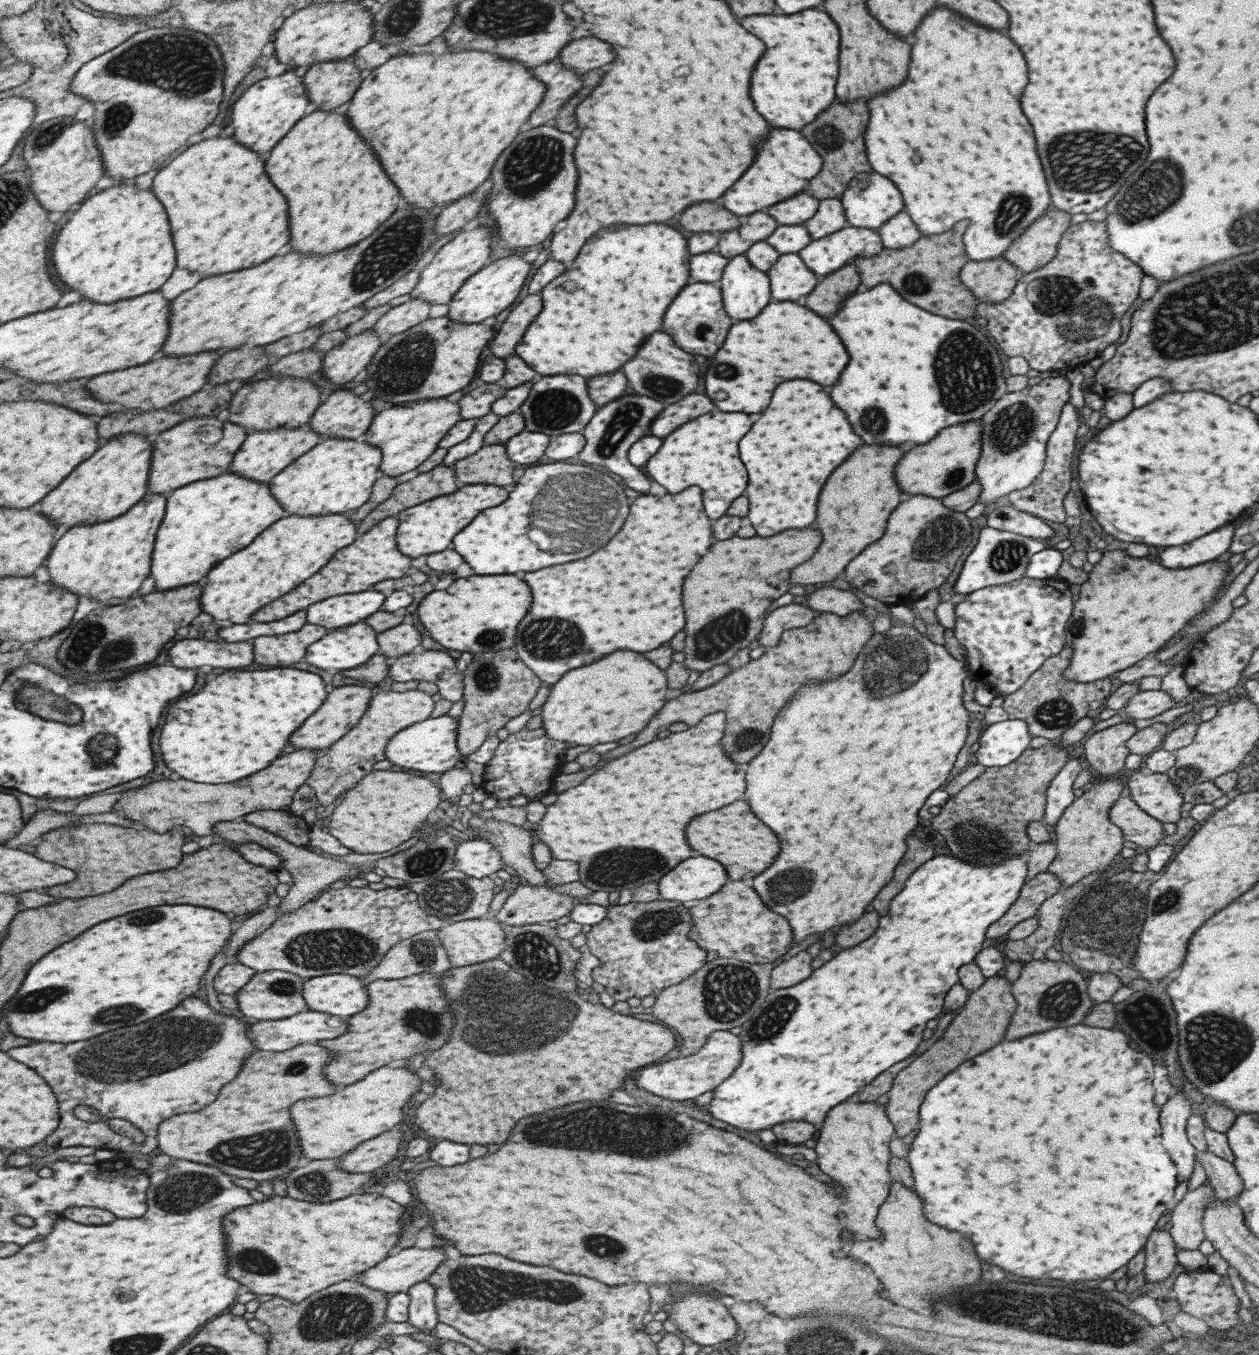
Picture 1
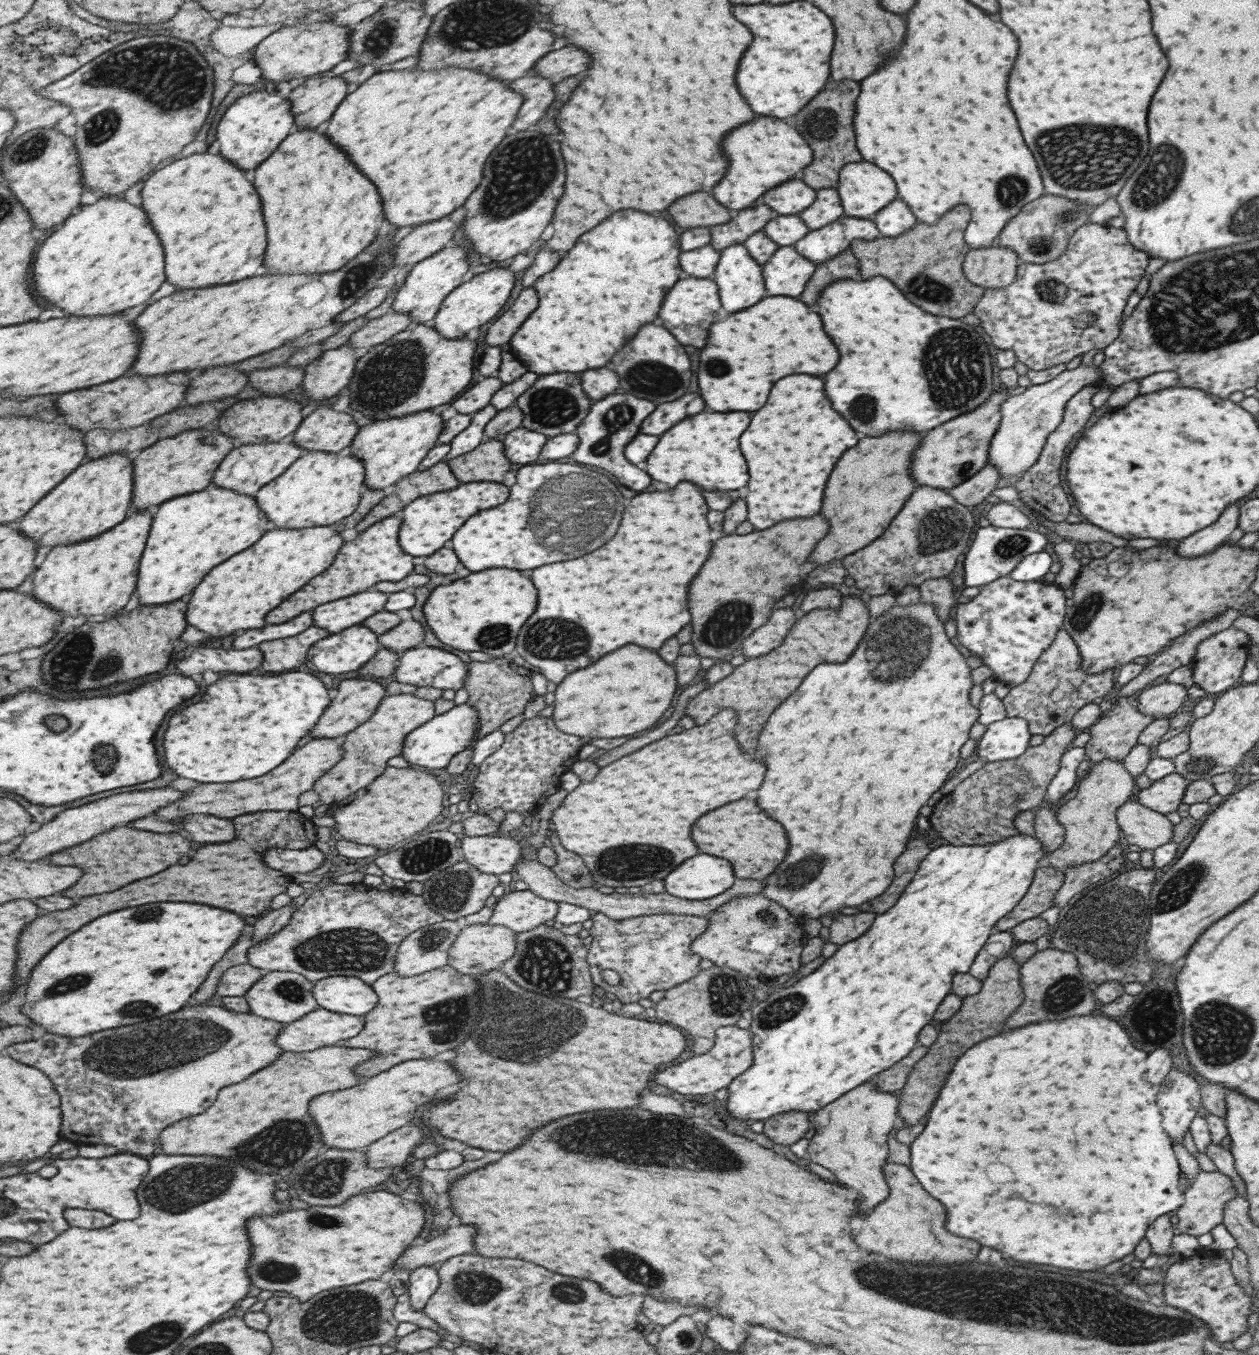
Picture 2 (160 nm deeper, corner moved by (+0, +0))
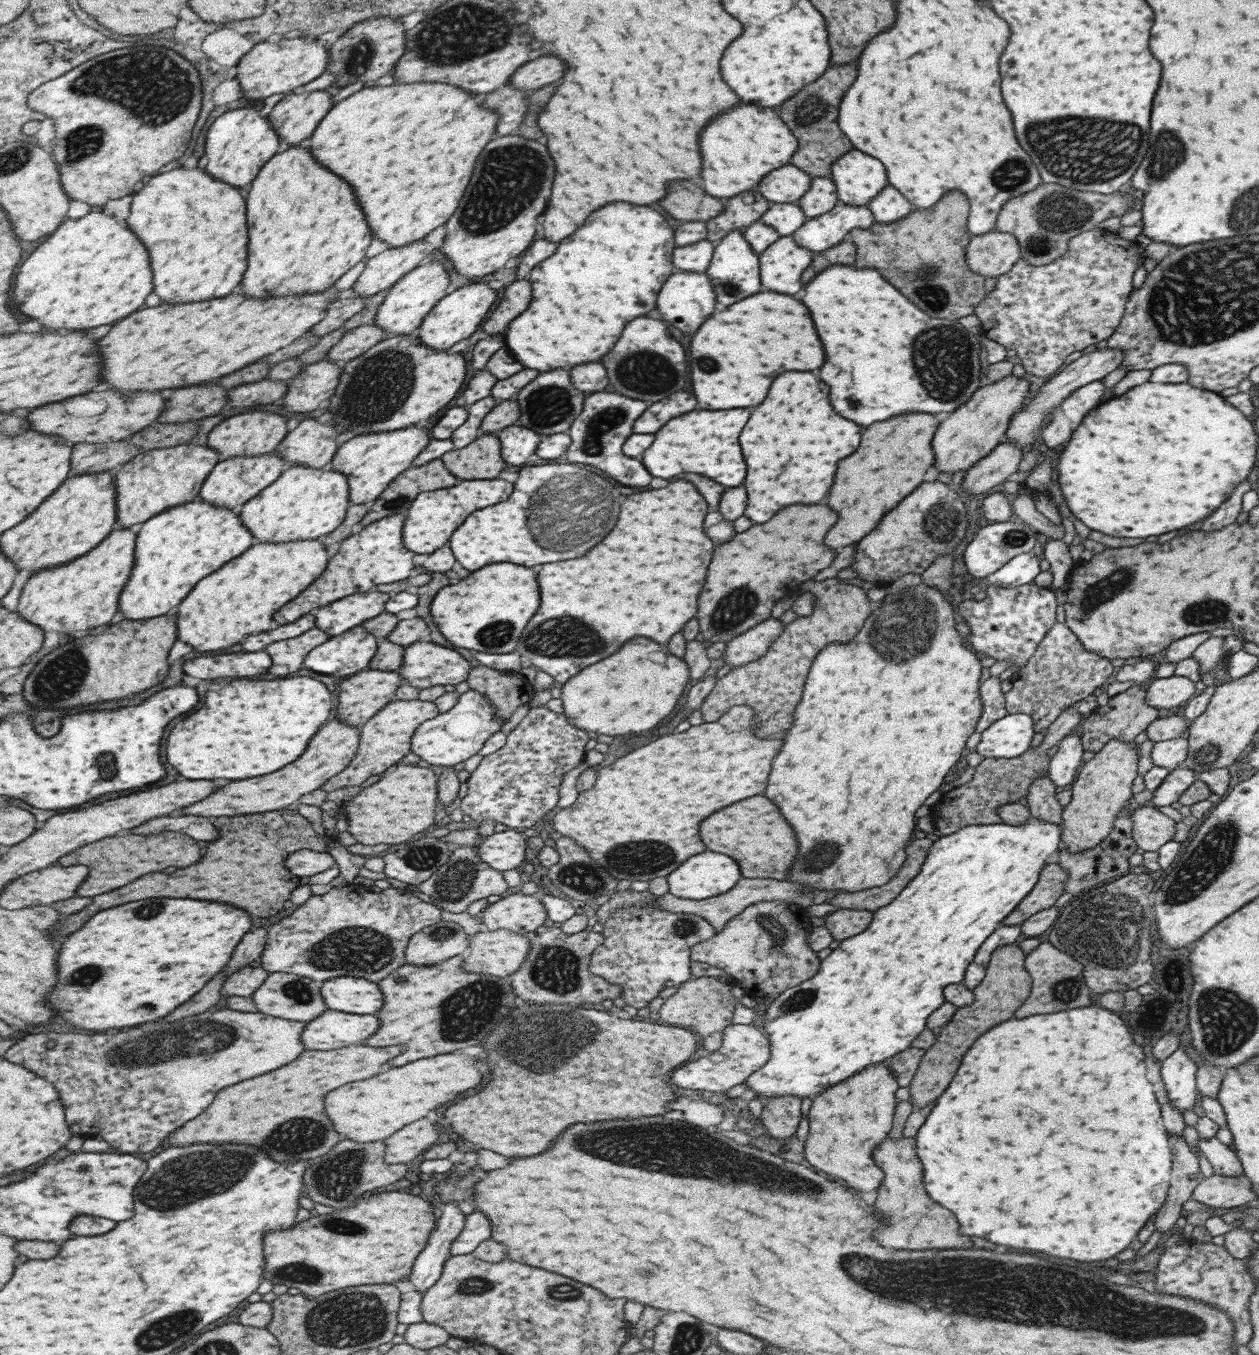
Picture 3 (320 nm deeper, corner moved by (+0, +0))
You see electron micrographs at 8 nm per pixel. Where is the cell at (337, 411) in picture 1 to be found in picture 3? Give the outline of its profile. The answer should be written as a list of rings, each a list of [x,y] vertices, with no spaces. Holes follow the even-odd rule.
[[[309,417],[290,431],[275,453],[291,465],[324,469],[338,454],[340,446],[337,446],[335,440],[339,433],[337,426],[323,425]]]

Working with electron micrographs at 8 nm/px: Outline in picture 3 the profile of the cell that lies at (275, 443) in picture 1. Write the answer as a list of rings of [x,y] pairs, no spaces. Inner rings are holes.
[[[275,452],[261,456],[234,456],[220,462],[210,476],[207,477],[202,486],[199,499],[202,501],[207,500],[207,503],[211,503],[215,507],[240,510],[292,467],[295,467],[295,465],[291,465],[289,461]]]

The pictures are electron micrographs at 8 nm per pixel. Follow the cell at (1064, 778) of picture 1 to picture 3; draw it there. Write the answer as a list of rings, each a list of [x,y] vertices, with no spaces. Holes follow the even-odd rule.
[[[1077,731],[1065,735],[1056,745],[1057,751],[1048,759],[1048,777],[1055,786],[1067,786],[1082,765],[1084,750]]]

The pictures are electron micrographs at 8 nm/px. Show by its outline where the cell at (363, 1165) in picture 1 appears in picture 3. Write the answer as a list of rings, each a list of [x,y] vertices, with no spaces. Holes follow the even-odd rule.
[[[421,1118],[411,1122],[411,1126],[403,1126],[399,1134],[391,1134],[391,1138],[387,1138],[385,1142],[387,1142],[385,1161],[392,1165],[405,1163],[435,1144],[437,1132],[429,1120]]]

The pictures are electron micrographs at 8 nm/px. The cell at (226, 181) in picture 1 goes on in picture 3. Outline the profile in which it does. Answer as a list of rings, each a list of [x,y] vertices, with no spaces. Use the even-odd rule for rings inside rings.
[[[179,167],[155,174],[137,191],[127,221],[135,235],[147,242],[147,250],[151,250],[151,266],[155,266],[154,292],[162,298],[162,304],[203,302],[223,298],[238,290],[249,269],[251,234],[247,226],[249,210],[245,202],[247,200],[241,196],[240,188],[198,167]]]

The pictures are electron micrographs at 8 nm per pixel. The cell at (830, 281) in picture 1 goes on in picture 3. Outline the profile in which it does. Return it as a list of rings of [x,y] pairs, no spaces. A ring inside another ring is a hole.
[[[844,239],[822,253],[814,253],[801,274],[801,282],[809,282],[818,272],[831,265],[851,265],[855,257],[856,246],[849,239]]]

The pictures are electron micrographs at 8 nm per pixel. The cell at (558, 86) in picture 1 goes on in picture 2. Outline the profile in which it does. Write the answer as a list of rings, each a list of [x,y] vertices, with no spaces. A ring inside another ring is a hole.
[[[526,74],[508,82],[511,91],[521,95],[522,101],[511,126],[517,131],[533,128],[544,115],[545,109],[551,104],[553,82],[537,74]]]

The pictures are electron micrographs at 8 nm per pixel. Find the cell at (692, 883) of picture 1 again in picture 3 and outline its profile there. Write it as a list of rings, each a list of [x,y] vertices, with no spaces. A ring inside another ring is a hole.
[[[701,852],[667,874],[666,881],[669,894],[687,900],[703,900],[727,892],[739,878],[735,860],[717,852]]]

